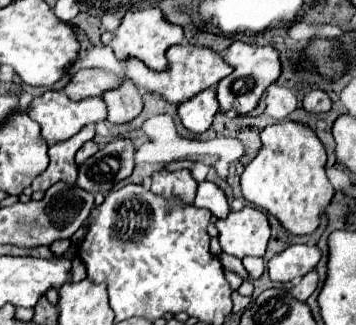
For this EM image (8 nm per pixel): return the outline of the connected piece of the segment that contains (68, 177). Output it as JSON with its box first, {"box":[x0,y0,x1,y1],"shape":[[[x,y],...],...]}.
{"box":[31,124,95,190],"shape":[[[95,124],[85,126],[79,134],[75,134],[69,140],[57,142],[49,146],[49,168],[41,172],[33,184],[31,190],[47,190],[55,182],[65,182],[65,184],[75,184],[77,178],[77,166],[75,166],[75,152],[87,142],[93,140],[95,136]]]}

